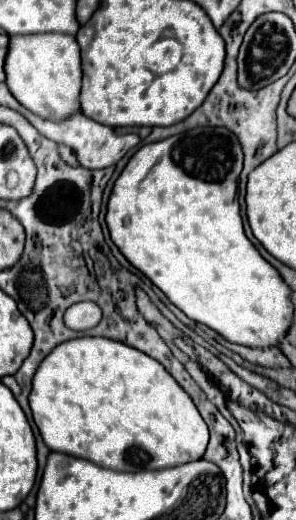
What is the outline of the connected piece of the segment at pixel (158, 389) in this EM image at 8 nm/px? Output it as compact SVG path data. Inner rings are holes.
M76 337L54 347L34 375L28 401L34 423L50 451L82 457L106 469L144 471L176 467L202 459L208 445L204 419L172 375L156 359L106 337Z

